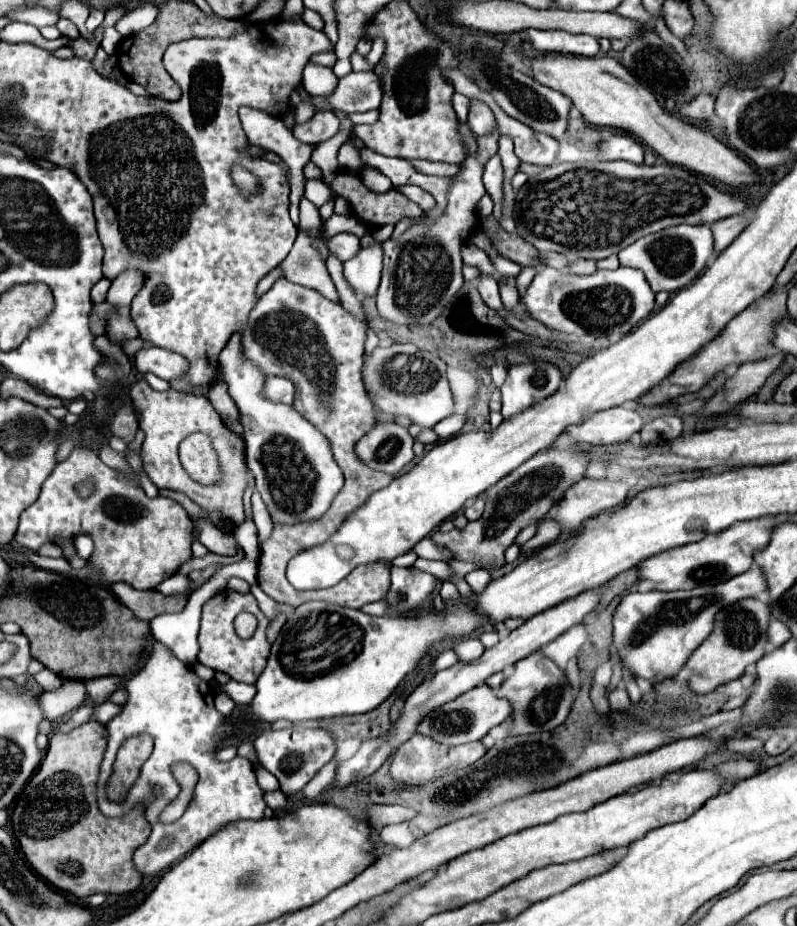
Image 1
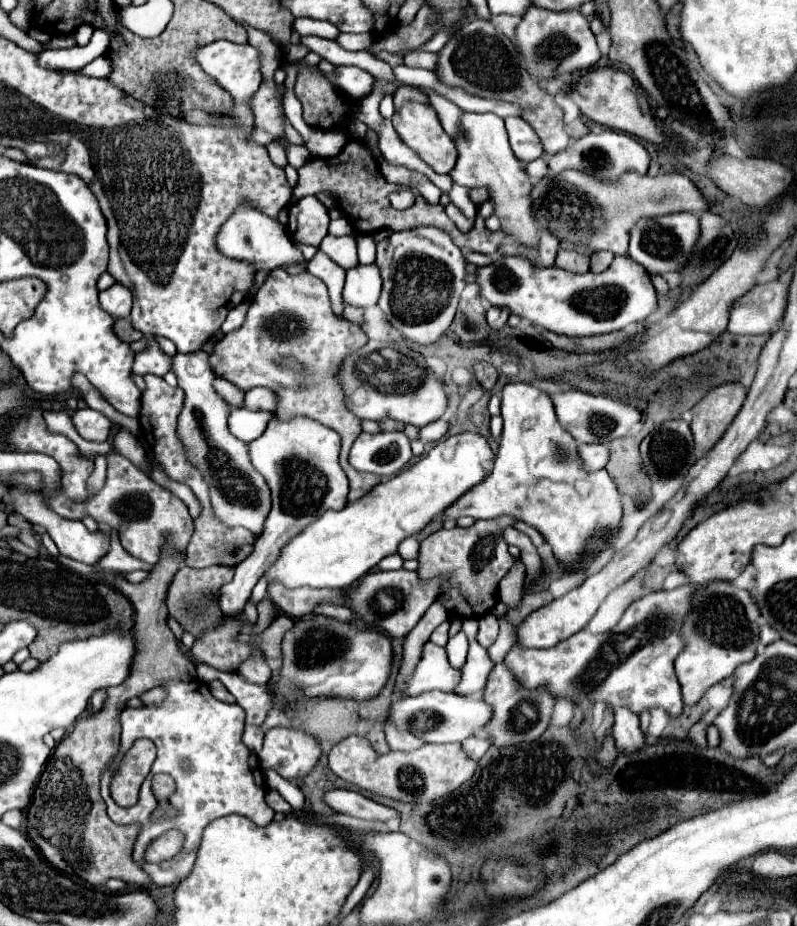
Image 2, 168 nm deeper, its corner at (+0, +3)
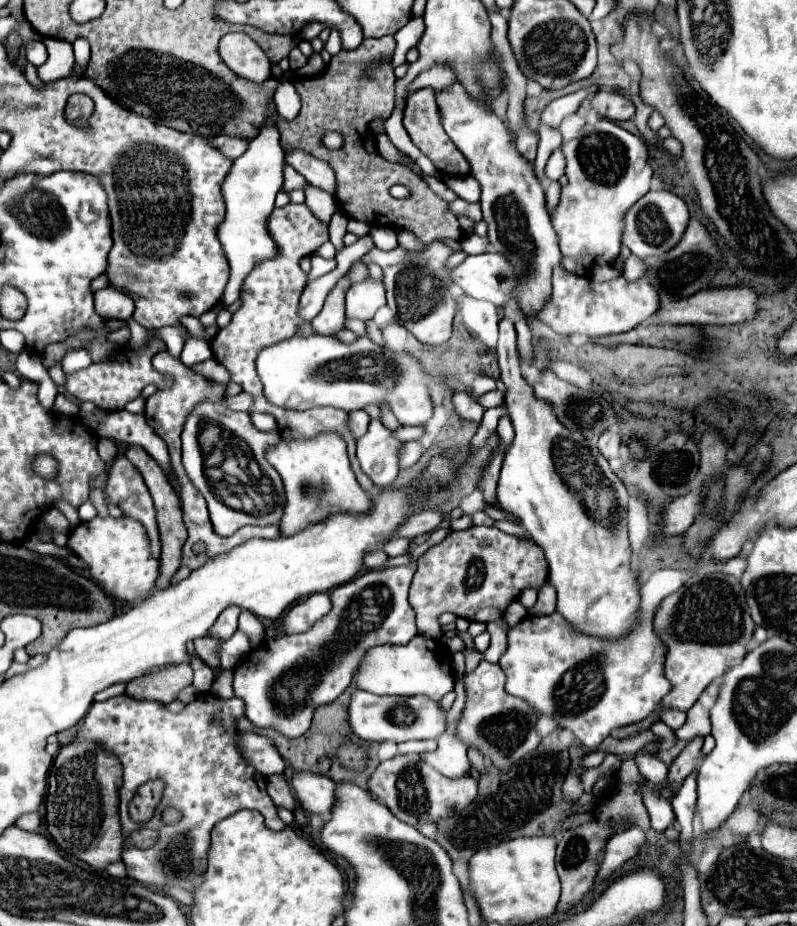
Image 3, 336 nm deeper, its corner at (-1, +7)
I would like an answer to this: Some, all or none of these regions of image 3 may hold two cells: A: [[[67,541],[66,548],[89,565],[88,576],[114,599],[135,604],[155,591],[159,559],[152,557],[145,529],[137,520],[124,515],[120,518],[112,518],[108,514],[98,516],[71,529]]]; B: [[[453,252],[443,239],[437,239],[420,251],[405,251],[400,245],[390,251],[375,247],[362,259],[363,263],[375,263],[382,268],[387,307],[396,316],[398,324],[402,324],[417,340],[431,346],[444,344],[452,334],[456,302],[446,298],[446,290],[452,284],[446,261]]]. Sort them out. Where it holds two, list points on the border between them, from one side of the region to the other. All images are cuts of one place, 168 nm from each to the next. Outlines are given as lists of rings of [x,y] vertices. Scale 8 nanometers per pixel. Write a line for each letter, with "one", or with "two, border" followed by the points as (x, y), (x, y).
A: one
B: one

